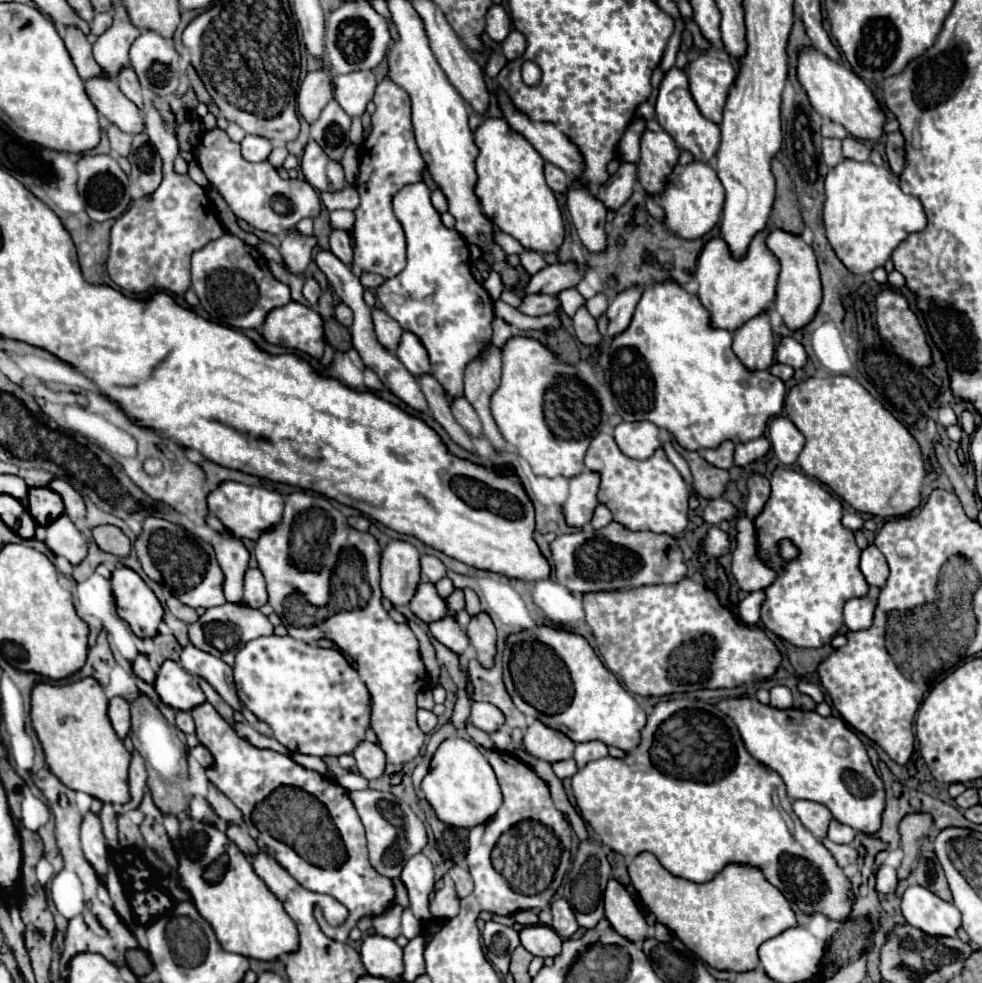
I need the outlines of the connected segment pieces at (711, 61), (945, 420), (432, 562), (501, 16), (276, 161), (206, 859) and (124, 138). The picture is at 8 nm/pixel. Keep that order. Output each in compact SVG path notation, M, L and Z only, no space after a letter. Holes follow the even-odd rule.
M718 54L698 56L688 64L688 82L702 116L720 124L730 88L736 82L736 68L730 58L718 58Z
M946 406L946 408L940 408L938 410L938 422L942 426L950 426L950 424L958 424L958 418L956 418L954 410L950 406Z
M424 554L420 558L420 568L422 568L422 576L430 582L438 582L440 578L446 576L446 566L436 556L430 554Z
M492 6L490 12L486 14L486 34L494 42L502 44L510 34L510 26L512 26L512 22L510 22L508 14L504 12L504 8L502 6Z
M276 146L274 152L268 156L268 162L274 164L274 168L280 168L282 162L286 160L286 156L288 156L288 148L286 146Z
M196 820L193 823L192 831L206 832L208 842L204 856L196 862L178 854L178 884L194 898L194 906L198 908L202 918L214 928L222 948L256 960L276 960L282 954L294 952L298 948L298 930L280 900L266 888L262 878L254 872L248 858L238 850L234 842L228 840L222 828ZM224 854L228 856L224 874L216 882L206 882L202 878L204 866L216 862Z
M100 120L100 124L102 124L102 128L106 130L106 134L108 134L108 138L110 138L112 150L114 150L116 154L120 154L120 156L128 156L130 144L132 144L132 136L126 134L126 132L122 132L116 124L110 124L108 120Z

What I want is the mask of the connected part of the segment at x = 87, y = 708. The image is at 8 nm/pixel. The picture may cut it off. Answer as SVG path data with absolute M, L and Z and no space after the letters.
M82 678L70 684L38 682L32 688L30 720L36 732L50 772L72 790L86 792L102 802L124 804L128 794L130 754L116 736L108 716L108 698L98 680Z

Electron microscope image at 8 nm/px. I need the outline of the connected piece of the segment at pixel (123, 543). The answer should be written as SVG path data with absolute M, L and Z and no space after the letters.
M112 524L96 526L92 530L92 538L104 552L110 552L116 556L128 556L130 554L132 544L130 544L128 536L118 526L112 526Z

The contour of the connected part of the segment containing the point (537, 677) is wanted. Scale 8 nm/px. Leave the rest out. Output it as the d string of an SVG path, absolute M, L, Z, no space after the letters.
M534 626L506 638L508 668L522 698L536 706L542 724L568 734L574 742L602 740L624 752L638 746L646 712L620 686L616 676L606 670L584 636L552 626Z

